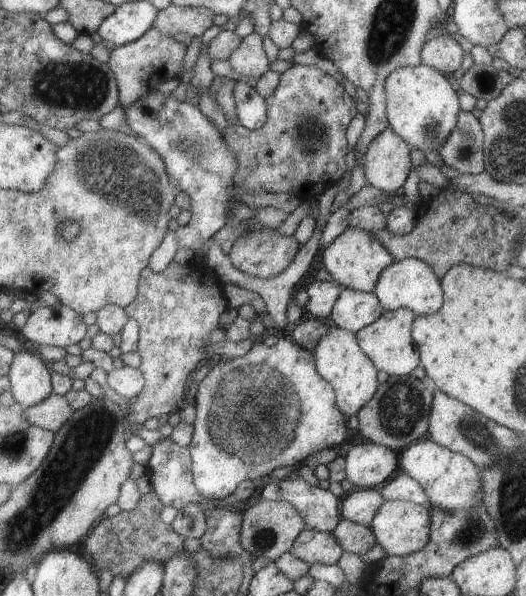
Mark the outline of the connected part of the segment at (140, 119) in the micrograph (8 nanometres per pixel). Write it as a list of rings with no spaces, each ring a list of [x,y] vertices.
[[[158,89],[142,94],[122,109],[132,133],[158,154],[165,165],[167,177],[176,181],[178,192],[182,191],[190,198],[189,221],[185,226],[165,233],[163,241],[148,258],[148,267],[154,273],[161,272],[172,261],[179,247],[190,249],[194,256],[204,259],[203,243],[227,223],[229,209],[235,200],[233,179],[238,164],[234,153],[227,148],[223,132],[186,98],[178,101],[170,92],[163,93]]]

